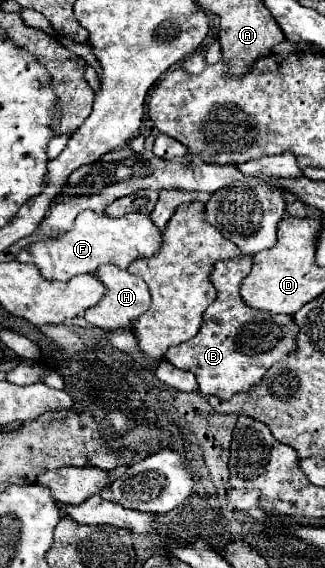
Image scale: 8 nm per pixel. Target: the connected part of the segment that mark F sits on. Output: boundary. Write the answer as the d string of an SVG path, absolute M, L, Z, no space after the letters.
M86 210L78 214L76 224L70 232L22 248L16 260L24 264L34 264L46 280L66 282L76 274L92 274L102 264L116 264L120 268L128 268L132 260L152 256L160 248L160 242L162 230L158 230L146 214L126 214L110 218L108 214L96 214Z

